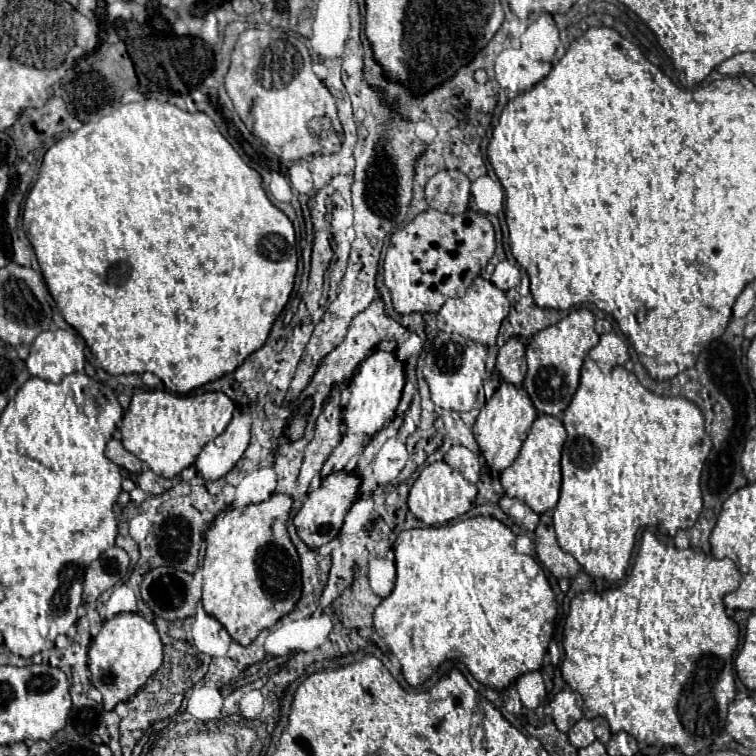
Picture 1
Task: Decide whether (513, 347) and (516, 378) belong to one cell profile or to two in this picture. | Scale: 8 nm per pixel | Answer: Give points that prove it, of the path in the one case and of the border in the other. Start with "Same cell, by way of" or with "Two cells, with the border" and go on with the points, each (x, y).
Same cell, by way of (501, 366)

